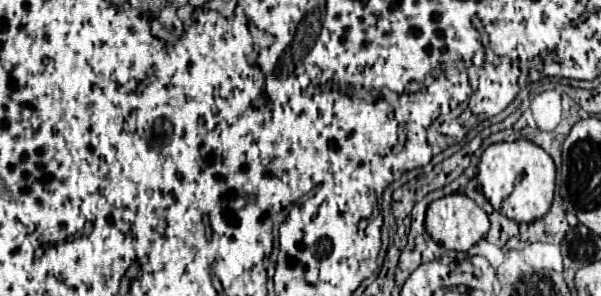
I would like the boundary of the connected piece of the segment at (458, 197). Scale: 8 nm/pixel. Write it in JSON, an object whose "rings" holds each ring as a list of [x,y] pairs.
{"rings":[[[449,194],[443,196],[439,200],[433,200],[429,204],[429,210],[425,214],[425,230],[429,232],[429,236],[449,248],[449,250],[457,250],[457,252],[467,252],[473,244],[477,244],[481,238],[485,238],[485,234],[489,232],[489,218],[487,214],[465,194]]]}

